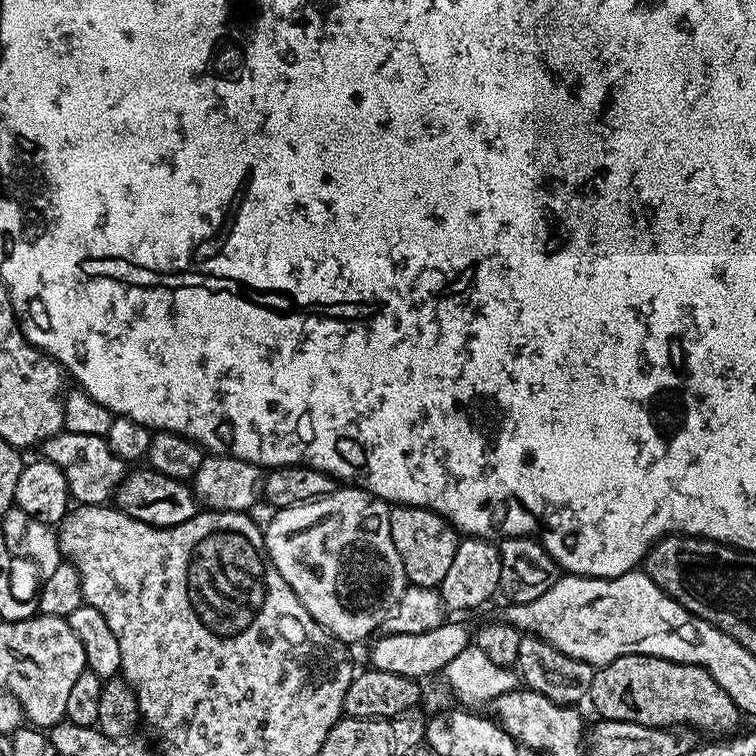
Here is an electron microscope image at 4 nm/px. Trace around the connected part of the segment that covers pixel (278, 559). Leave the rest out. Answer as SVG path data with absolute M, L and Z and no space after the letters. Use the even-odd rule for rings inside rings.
M340 486L330 495L318 498L314 502L275 509L271 513L273 516L269 518L268 525L265 523L262 528L264 550L271 567L288 583L290 590L294 590L294 594L300 599L302 606L306 606L306 610L314 618L314 622L321 624L329 636L335 636L337 640L342 640L349 646L355 646L359 640L366 639L375 628L379 629L385 618L396 609L396 604L402 598L404 591L410 587L406 578L406 570L402 566L402 558L398 558L398 550L394 550L394 538L390 538L391 513L392 508L388 501L364 491L363 488Z

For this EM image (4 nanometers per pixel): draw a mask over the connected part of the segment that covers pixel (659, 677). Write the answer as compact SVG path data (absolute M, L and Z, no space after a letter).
M623 656L597 667L590 689L591 700L597 717L651 728L683 726L693 730L705 728L708 732L716 731L716 734L732 734L742 721L740 708L706 670L653 656Z

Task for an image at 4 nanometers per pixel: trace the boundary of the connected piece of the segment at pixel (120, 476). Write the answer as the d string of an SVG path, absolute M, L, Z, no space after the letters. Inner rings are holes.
M61 430L57 436L43 441L43 448L43 459L54 462L54 466L58 466L62 470L62 474L66 474L68 491L71 499L77 505L107 505L113 499L116 487L124 481L126 475L125 461L120 460L112 453L107 439L103 436L74 434L67 430Z

